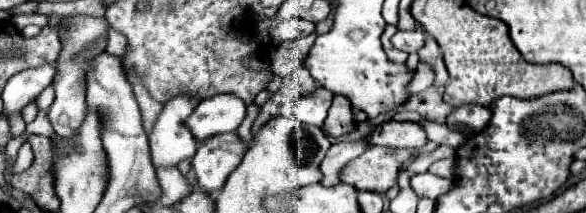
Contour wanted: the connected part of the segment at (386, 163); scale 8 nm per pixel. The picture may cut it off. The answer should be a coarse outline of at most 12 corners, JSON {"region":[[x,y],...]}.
{"region":[[370,146],[342,170],[342,182],[358,190],[390,190],[400,168],[422,148]]}

